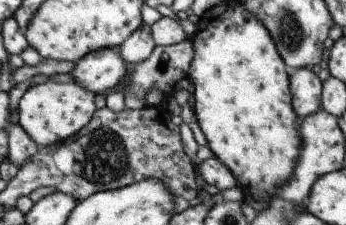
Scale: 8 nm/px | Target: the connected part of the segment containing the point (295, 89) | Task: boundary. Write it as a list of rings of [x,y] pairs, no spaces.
[[[295,69],[288,77],[291,109],[299,119],[320,109],[322,82],[310,69]]]

